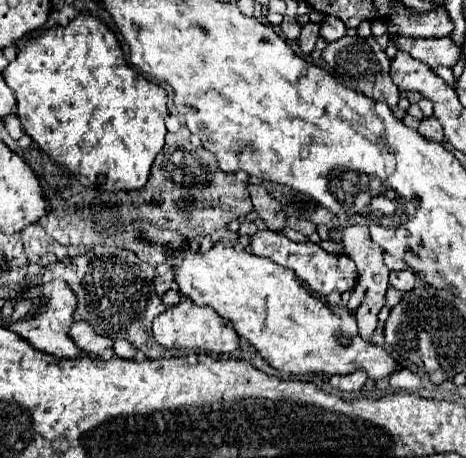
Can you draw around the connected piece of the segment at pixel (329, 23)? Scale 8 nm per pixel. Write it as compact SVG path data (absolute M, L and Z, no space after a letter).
M326 16L326 18L322 20L320 36L322 36L324 40L332 42L332 40L342 38L344 34L346 34L346 26L344 26L344 22L340 22L336 16Z

